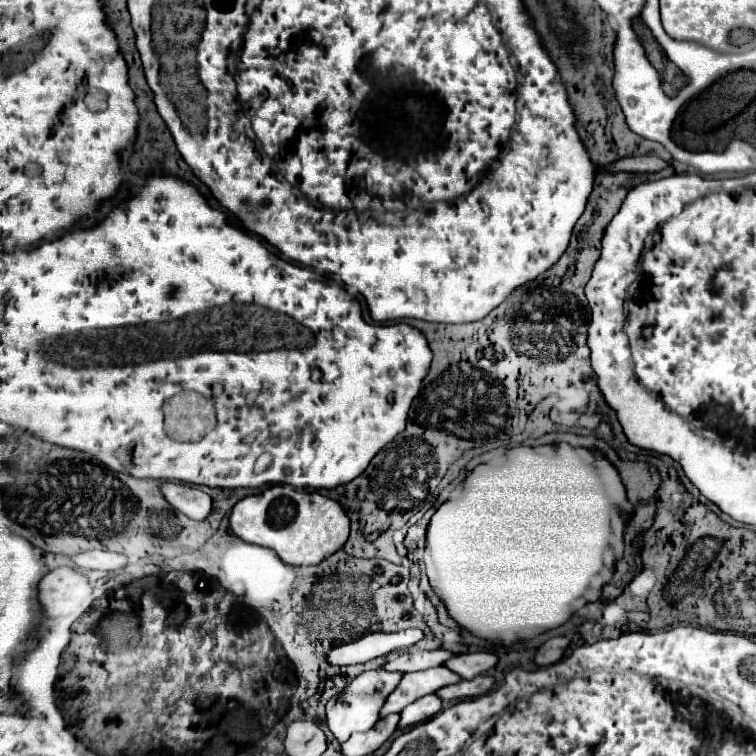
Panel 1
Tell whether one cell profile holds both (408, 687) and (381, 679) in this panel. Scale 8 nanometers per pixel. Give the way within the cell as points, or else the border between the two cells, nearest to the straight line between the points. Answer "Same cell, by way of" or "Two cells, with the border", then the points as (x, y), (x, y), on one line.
Two cells, with the border (381, 718), (380, 713), (382, 713), (387, 698), (395, 691), (399, 682), (403, 679), (404, 673)

